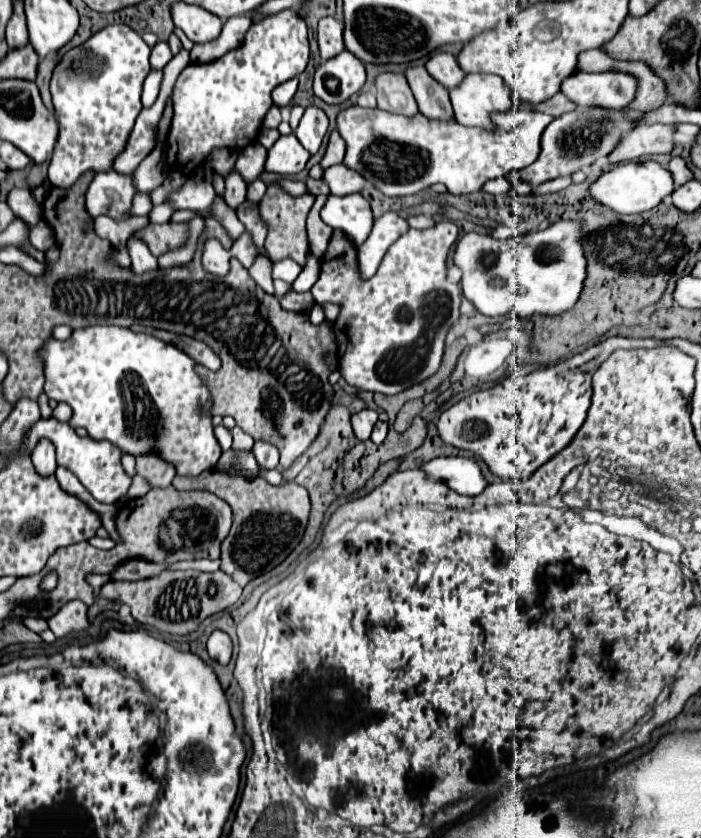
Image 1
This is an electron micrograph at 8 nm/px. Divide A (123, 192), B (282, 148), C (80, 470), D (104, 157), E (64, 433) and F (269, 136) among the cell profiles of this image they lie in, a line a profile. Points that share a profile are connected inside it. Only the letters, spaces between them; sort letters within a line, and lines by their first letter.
A
B
C E
D
F

